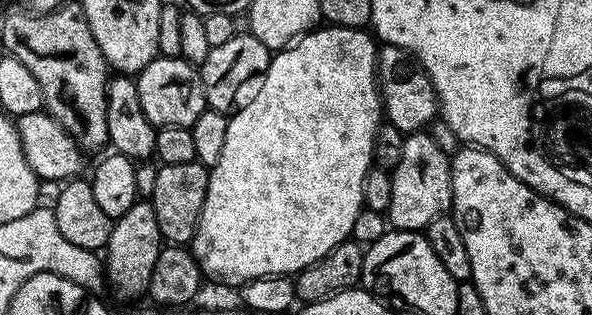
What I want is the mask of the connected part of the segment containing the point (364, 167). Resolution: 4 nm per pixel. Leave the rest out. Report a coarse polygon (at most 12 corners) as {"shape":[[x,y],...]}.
{"shape":[[313,29],[228,116],[189,246],[208,282],[351,237],[377,41]]}

